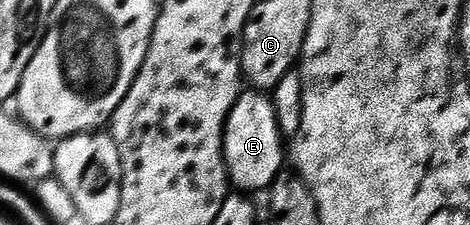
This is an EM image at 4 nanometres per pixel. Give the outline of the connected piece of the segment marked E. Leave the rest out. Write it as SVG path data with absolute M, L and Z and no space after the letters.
M264 92L241 93L240 98L234 104L234 108L228 114L228 122L224 126L224 165L231 185L240 192L252 192L248 190L267 191L285 169L284 158L286 162L286 138L280 132L278 116L271 97Z

